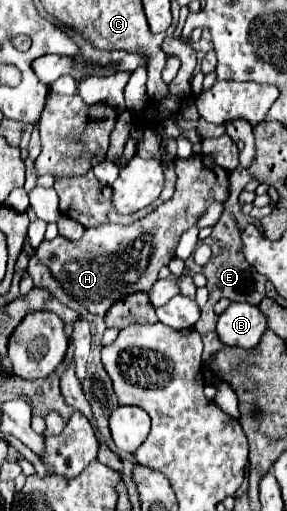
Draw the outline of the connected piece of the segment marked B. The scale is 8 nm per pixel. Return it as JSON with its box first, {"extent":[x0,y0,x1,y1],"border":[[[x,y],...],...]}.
{"extent":[217,302,267,348],"border":[[[233,302],[217,320],[217,336],[225,346],[255,348],[267,330],[265,314],[247,302]]]}

